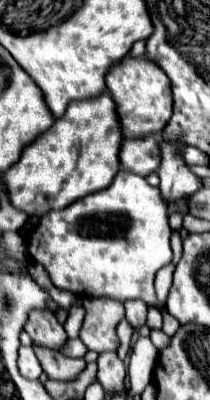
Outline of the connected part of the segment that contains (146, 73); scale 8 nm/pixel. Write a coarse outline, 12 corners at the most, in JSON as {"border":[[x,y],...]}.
{"border":[[126,56],[106,88],[126,138],[160,134],[170,80],[146,56]]}

